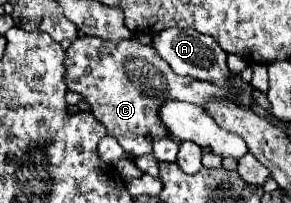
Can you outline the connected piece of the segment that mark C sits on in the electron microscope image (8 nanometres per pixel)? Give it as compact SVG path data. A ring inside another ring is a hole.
M79 37L66 51L64 65L66 87L82 95L90 105L90 113L106 127L108 135L112 135L126 153L134 153L136 157L152 153L154 139L170 137L170 131L166 131L166 125L158 119L162 103L168 103L170 99L204 105L218 97L234 101L246 109L252 109L254 105L254 87L240 75L230 73L230 89L188 75L176 75L152 45L144 45L138 39L114 43L98 37Z

